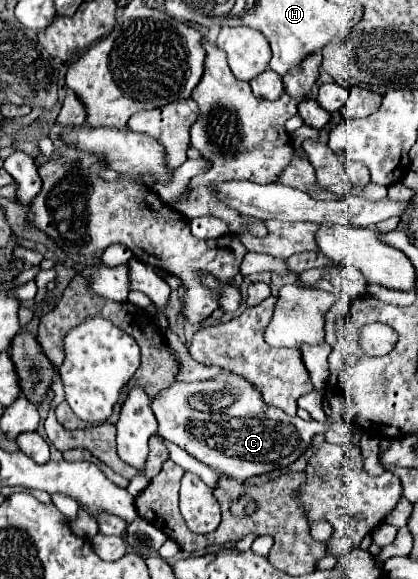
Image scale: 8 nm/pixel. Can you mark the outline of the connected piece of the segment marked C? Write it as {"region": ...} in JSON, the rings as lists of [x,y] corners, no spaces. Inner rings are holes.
{"region":[[[239,376],[205,382],[175,382],[151,400],[157,418],[157,432],[183,448],[209,468],[239,482],[273,470],[289,468],[311,444],[315,434],[327,432],[327,424],[287,416],[275,406],[267,406],[257,388]]]}

